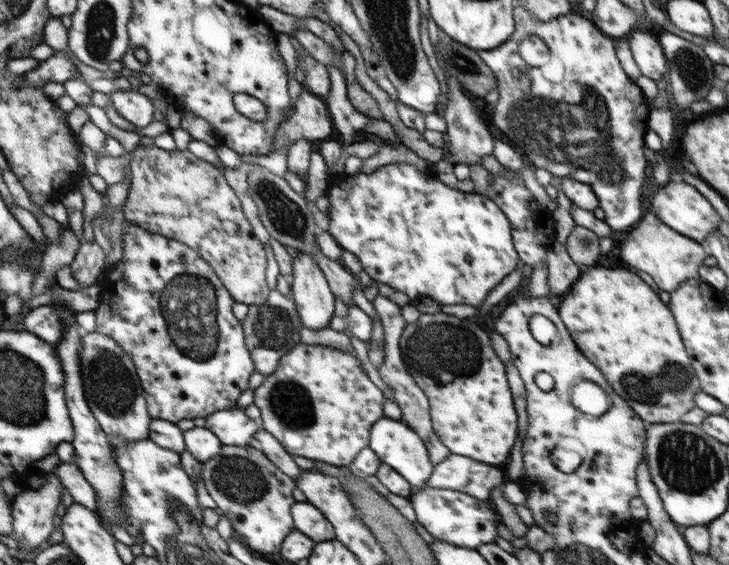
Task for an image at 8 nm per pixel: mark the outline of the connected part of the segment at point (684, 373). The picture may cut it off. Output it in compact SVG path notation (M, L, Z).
M594 266L572 284L572 288L557 300L557 310L564 320L572 340L578 344L580 352L602 370L608 384L618 396L637 412L645 422L674 423L680 421L695 404L694 393L700 390L700 383L693 371L678 327L669 307L642 278L622 268L602 268Z

